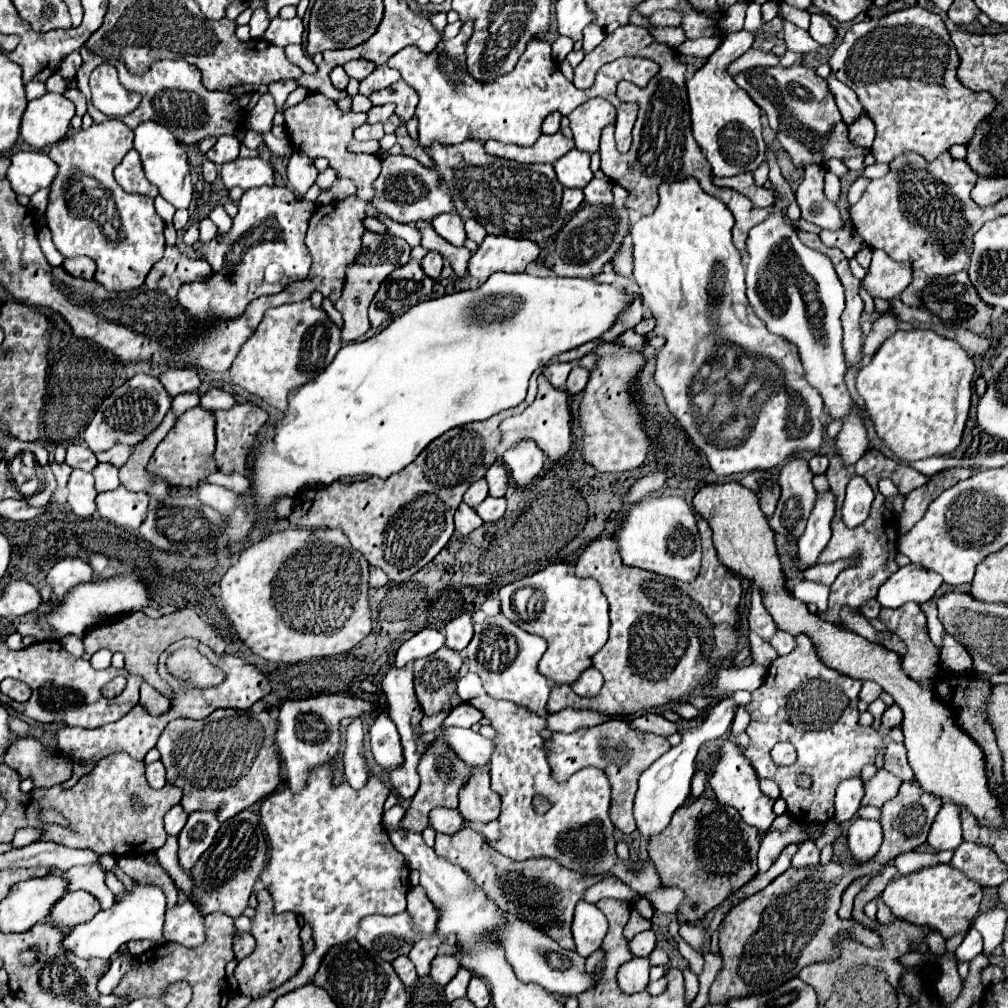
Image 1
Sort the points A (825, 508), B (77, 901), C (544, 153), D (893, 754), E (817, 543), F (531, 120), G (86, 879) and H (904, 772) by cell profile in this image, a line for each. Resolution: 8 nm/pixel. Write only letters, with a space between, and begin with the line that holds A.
A E
B
C
D H
F
G

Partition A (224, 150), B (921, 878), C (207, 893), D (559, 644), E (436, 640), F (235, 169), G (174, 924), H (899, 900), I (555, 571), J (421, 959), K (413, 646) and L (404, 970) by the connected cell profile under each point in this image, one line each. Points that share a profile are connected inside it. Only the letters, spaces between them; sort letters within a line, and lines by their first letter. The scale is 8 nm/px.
A
B H
C
D I
E K
F
G
J
L

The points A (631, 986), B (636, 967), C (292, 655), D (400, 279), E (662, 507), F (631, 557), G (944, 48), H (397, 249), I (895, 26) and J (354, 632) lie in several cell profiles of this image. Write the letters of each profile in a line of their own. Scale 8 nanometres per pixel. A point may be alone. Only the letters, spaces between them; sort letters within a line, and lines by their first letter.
A B
C J
D
E F
G I
H

